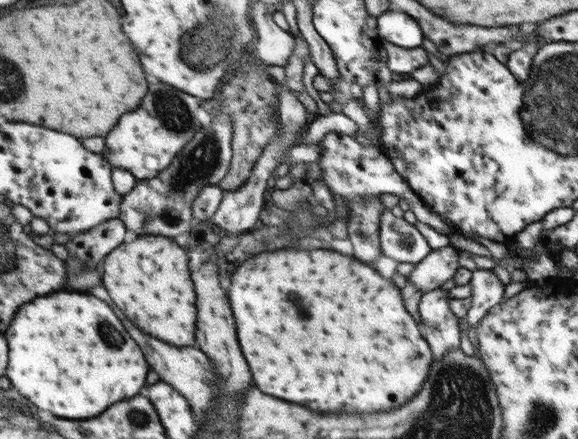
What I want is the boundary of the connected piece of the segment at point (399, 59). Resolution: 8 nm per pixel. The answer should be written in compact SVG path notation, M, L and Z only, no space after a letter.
M383 41L387 53L387 70L391 73L410 74L415 69L427 64L426 52L422 47L403 48L389 41Z

